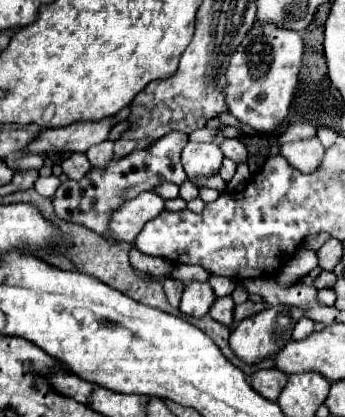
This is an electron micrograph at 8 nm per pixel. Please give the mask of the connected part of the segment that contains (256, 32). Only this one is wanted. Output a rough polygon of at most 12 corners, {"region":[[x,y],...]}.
{"region":[[254,23],[232,55],[230,113],[260,133],[288,115],[302,33]]}

